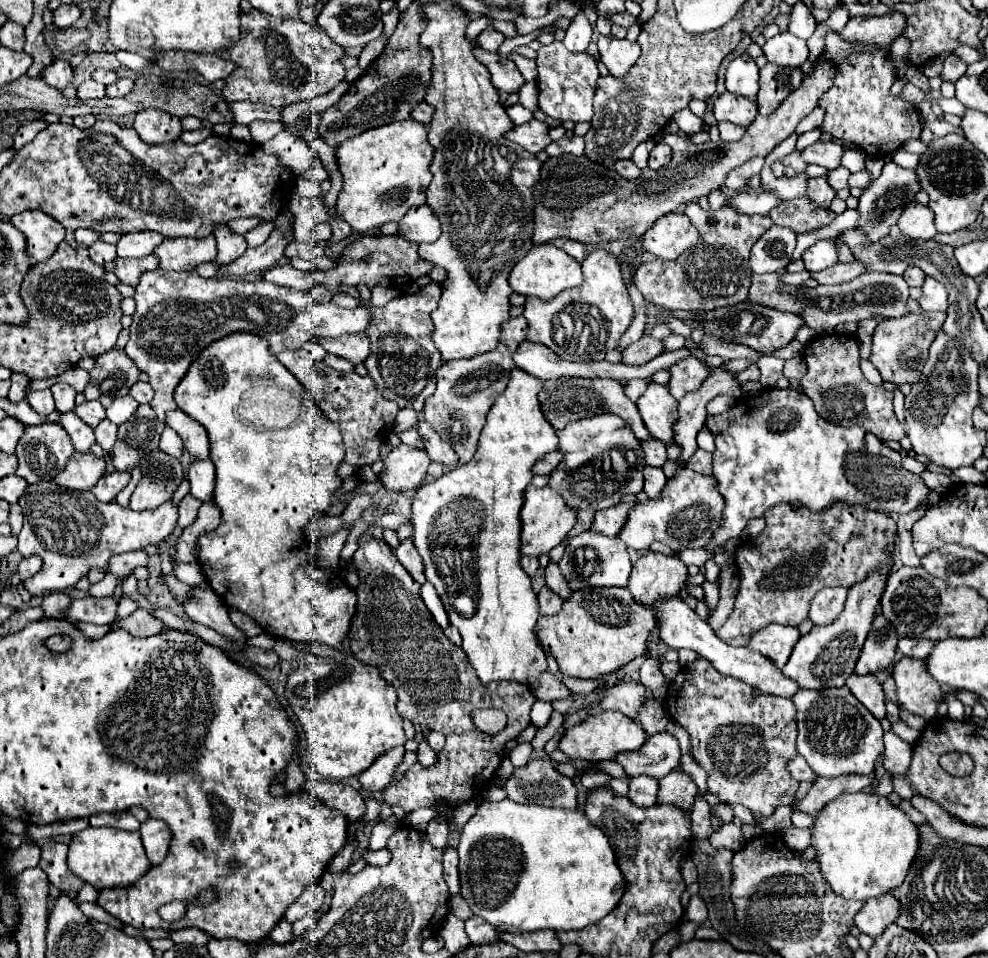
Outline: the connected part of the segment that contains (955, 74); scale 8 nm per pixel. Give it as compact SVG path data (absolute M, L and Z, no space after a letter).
M953 55L951 57L947 57L945 59L945 63L943 63L943 73L941 73L941 79L943 81L951 81L951 83L955 83L961 75L963 75L963 71L967 69L967 65L965 63L961 63L959 59L955 59Z

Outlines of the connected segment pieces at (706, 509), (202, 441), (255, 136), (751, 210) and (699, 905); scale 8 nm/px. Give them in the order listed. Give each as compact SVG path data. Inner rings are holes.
M683 467L667 479L663 491L655 499L633 505L633 509L627 513L625 525L617 533L617 539L635 551L647 551L653 541L665 543L675 553L683 549L705 547L715 527L719 527L721 509L723 497L719 491L715 491L715 479L711 475L701 475L689 467Z
M175 409L167 413L167 425L179 433L185 449L195 459L209 459L209 437L201 423L191 419L181 409Z
M253 121L249 123L249 131L251 131L251 139L259 145L263 145L265 141L269 141L271 137L275 137L279 131L283 129L281 123L271 123L271 121Z
M741 191L733 197L727 199L727 205L731 205L735 211L743 213L743 215L755 215L755 213L761 213L761 215L767 215L771 211L771 207L779 205L781 199L775 199L773 195L767 195L767 193L755 193L755 191Z
M699 895L691 897L691 903L689 903L689 907L685 909L685 913L687 913L689 921L699 923L699 925L701 925L701 923L707 919L707 907L705 907L703 899L699 899Z

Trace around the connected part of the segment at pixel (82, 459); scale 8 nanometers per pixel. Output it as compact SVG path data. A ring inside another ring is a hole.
M73 453L73 457L67 461L65 469L55 477L55 483L65 489L81 489L89 491L105 473L105 459L89 455Z

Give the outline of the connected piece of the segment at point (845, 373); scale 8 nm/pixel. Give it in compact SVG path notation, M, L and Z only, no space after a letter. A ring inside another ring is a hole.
M841 333L815 337L805 345L803 357L807 363L807 373L801 377L801 387L823 419L843 427L859 425L881 441L901 441L905 437L905 429L893 413L893 393L885 387L871 385L863 377L859 369L859 343L855 337Z

